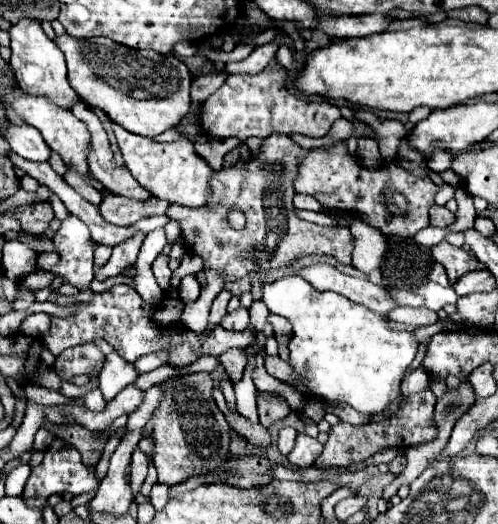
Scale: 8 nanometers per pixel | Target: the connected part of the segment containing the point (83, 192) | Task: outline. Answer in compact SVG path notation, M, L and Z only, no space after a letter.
M67 171L67 175L63 177L85 201L89 201L89 203L93 203L95 207L99 207L99 203L101 203L101 199L103 199L103 195L97 191L97 189L93 189L93 185L89 183L89 179L85 179L85 177L81 177L79 173L75 173L75 171Z

